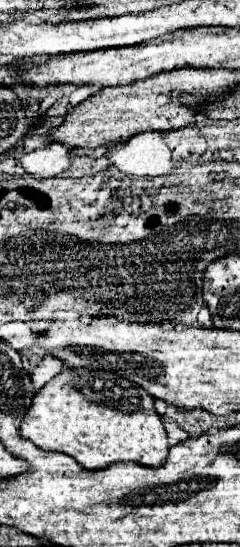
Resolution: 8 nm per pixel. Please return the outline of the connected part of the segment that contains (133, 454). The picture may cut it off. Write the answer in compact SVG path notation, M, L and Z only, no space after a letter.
M65 368L41 390L35 392L19 434L41 450L73 456L89 470L105 468L115 462L135 462L159 468L169 452L167 432L151 398L141 386L105 370L75 372Z

